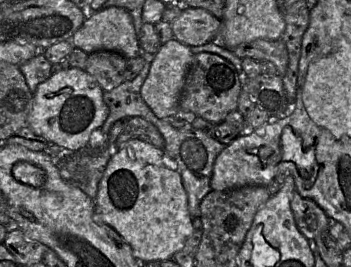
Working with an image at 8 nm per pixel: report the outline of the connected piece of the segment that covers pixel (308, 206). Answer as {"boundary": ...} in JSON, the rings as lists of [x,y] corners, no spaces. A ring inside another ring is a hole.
{"boundary":[[[296,190],[290,205],[298,229],[308,240],[314,241],[320,233],[328,231],[330,218],[315,201],[303,198]]]}

